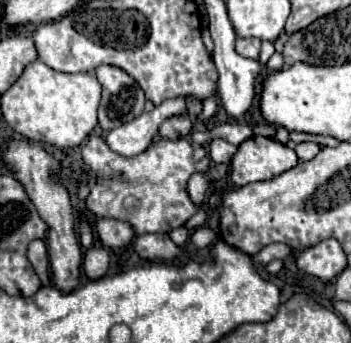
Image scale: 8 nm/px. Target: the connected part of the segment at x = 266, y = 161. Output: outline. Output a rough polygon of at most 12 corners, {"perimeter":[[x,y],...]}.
{"perimeter":[[252,136],[230,162],[236,186],[276,178],[296,164],[292,148]]}

